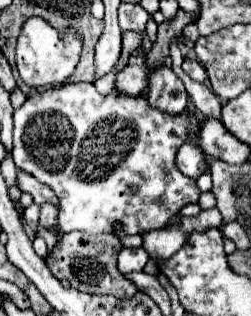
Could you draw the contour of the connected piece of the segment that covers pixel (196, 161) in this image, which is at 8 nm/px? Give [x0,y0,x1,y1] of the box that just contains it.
[176,144,206,178]

